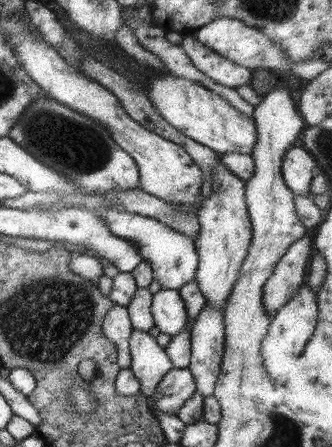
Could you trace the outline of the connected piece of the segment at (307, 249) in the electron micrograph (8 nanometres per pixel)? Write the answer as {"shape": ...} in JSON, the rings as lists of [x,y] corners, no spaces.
{"shape":[[[305,233],[289,245],[278,260],[271,276],[267,277],[261,292],[261,303],[267,318],[271,318],[291,299],[304,283],[310,256],[313,254],[312,237]]]}

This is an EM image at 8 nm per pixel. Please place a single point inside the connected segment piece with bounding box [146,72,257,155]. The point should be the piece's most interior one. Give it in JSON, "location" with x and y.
{"location":[202,115]}

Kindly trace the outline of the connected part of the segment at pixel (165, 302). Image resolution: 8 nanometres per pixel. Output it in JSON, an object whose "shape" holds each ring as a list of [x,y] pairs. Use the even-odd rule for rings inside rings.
{"shape":[[[159,289],[151,295],[153,324],[159,333],[170,337],[181,332],[187,323],[187,312],[183,300],[175,290]]]}

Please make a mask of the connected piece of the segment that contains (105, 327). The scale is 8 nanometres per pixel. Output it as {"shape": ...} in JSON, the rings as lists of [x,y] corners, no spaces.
{"shape":[[[113,305],[101,322],[101,330],[110,334],[111,343],[115,343],[117,349],[117,361],[115,362],[120,370],[129,369],[130,366],[130,350],[128,340],[132,326],[128,317],[128,310],[119,305]]]}

